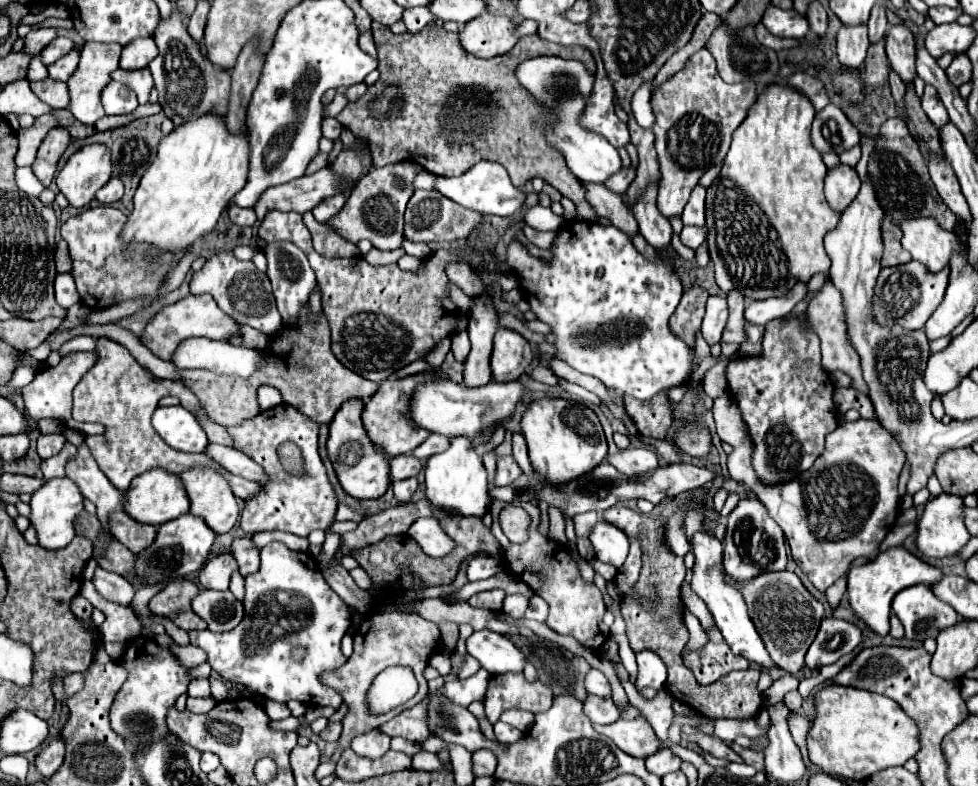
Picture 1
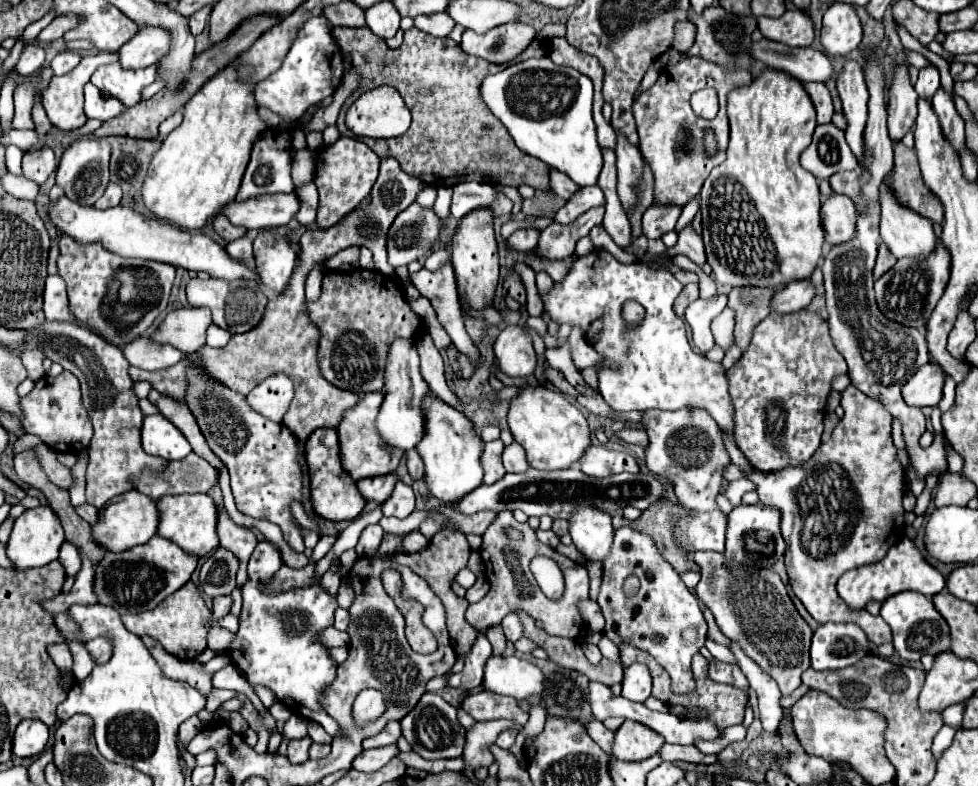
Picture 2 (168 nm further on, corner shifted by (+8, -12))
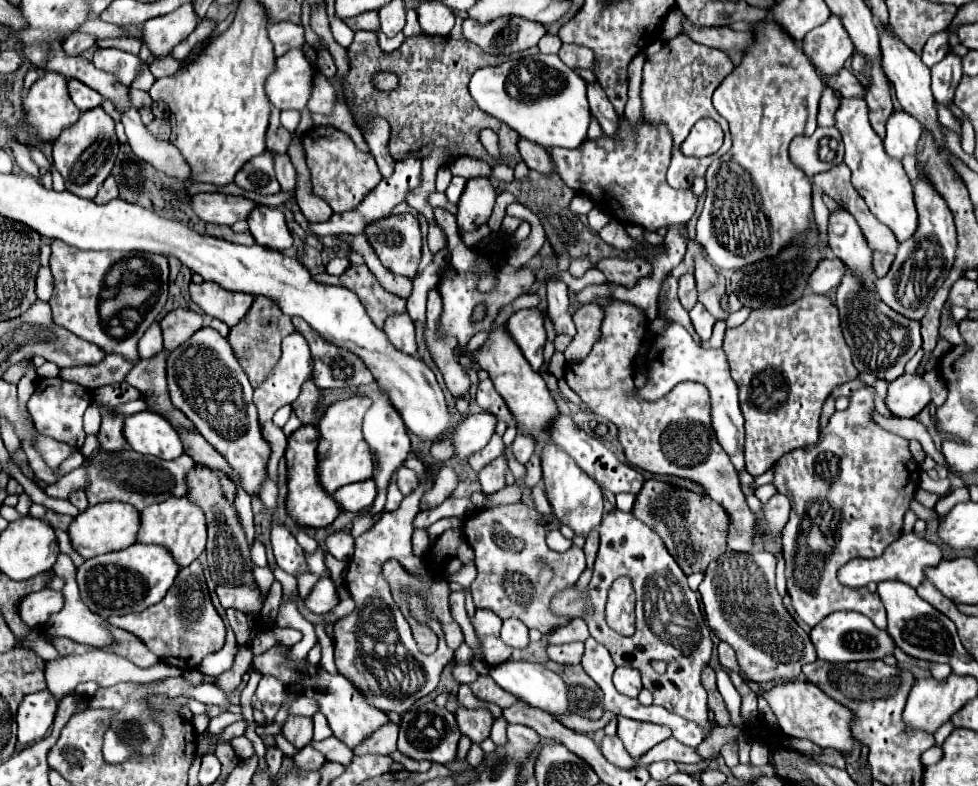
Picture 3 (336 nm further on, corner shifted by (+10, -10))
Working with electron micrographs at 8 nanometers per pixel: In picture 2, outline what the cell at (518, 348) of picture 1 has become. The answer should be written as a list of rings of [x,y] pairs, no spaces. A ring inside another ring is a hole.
[[[522,325],[504,327],[494,343],[494,353],[500,363],[500,371],[510,377],[532,375],[538,363],[532,337],[524,331]]]

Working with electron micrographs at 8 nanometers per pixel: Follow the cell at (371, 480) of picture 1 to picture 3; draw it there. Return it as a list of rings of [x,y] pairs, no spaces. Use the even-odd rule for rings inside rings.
[[[302,425],[298,431],[294,431],[288,437],[286,447],[286,463],[288,463],[288,501],[286,509],[288,513],[304,527],[328,527],[338,515],[340,505],[322,485],[320,485],[320,473],[318,473],[318,443],[320,443],[320,431],[314,425]]]

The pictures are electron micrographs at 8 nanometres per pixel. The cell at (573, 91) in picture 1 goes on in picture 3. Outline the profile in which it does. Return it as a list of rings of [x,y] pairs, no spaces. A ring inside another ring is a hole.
[[[536,53],[536,55],[522,57],[522,59],[506,61],[496,67],[482,67],[470,79],[470,95],[482,111],[506,123],[522,139],[528,139],[544,149],[552,149],[552,147],[576,149],[588,139],[590,107],[586,99],[586,81],[574,69],[564,65],[558,55]]]

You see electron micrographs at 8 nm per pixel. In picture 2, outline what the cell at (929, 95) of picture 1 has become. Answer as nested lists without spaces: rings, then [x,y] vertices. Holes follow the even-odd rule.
[[[928,63],[924,69],[920,69],[920,75],[918,75],[918,81],[916,81],[916,91],[920,97],[928,97],[932,99],[934,91],[938,89],[940,85],[940,73],[938,73],[938,67],[934,63]]]

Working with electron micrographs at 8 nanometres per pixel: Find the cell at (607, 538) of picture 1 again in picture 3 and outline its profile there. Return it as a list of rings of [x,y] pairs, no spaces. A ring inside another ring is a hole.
[[[554,443],[552,447],[544,447],[542,471],[546,497],[558,521],[562,525],[568,525],[574,531],[574,535],[582,537],[588,537],[592,529],[598,529],[604,517],[604,497],[598,483],[592,483],[592,479],[588,479],[588,475],[584,475],[584,471],[580,471],[576,463],[572,463],[572,459],[568,459],[568,455],[564,455],[564,451],[560,451]]]

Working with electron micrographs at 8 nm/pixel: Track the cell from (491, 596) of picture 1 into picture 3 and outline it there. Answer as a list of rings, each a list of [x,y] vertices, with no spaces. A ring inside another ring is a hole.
[[[524,503],[476,511],[472,519],[464,521],[464,537],[476,553],[478,567],[478,577],[470,587],[476,609],[492,609],[500,619],[516,617],[524,621],[526,627],[538,629],[544,635],[572,621],[566,615],[556,615],[550,609],[550,601],[558,591],[564,591],[578,581],[586,569],[586,559],[578,547],[556,553],[546,545],[546,533],[556,527],[560,527],[560,523],[554,515],[542,515],[528,509]],[[540,557],[546,559],[544,569],[536,563]]]

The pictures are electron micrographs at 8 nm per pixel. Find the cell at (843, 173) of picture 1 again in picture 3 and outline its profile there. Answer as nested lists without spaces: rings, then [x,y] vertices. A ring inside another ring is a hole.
[[[846,209],[830,213],[828,245],[838,259],[842,259],[852,271],[856,271],[856,275],[860,275],[864,287],[870,287],[874,291],[872,251],[868,249],[868,243],[856,219]]]

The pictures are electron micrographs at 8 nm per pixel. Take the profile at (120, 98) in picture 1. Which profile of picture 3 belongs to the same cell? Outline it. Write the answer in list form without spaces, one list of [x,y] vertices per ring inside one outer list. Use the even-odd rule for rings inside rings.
[[[70,79],[68,91],[70,91],[70,97],[72,97],[74,105],[76,105],[80,111],[90,111],[90,109],[94,109],[94,107],[100,107],[102,101],[104,101],[104,97],[102,97],[98,91],[90,89],[88,85],[80,83],[78,79]]]

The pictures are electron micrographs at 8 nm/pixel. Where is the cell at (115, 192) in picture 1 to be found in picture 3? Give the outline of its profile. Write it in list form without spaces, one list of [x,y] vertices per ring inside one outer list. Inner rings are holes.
[[[108,177],[108,179],[104,181],[104,185],[100,187],[98,195],[94,197],[94,201],[96,201],[98,205],[104,205],[104,203],[116,199],[116,197],[118,197],[118,185],[116,185],[116,181],[114,181],[112,177]]]

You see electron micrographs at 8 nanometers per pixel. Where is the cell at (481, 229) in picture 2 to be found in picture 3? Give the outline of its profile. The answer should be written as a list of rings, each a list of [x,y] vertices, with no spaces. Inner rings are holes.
[[[486,177],[468,179],[468,187],[464,189],[464,195],[458,203],[456,223],[460,235],[466,235],[470,231],[476,231],[478,227],[486,225],[496,201],[496,191]]]

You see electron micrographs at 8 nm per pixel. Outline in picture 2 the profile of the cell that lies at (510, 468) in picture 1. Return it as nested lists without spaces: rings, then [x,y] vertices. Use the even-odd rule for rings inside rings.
[[[500,439],[484,443],[482,465],[484,465],[484,483],[486,485],[496,483],[506,473],[504,465],[502,465],[502,449],[504,449],[504,443]]]

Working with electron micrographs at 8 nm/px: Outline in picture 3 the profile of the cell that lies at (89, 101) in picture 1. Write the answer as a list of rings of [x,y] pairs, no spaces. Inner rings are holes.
[[[46,71],[40,75],[40,79],[24,95],[24,109],[28,125],[32,125],[36,133],[44,139],[56,139],[64,129],[70,129],[80,117],[80,111],[72,103],[68,93],[68,77],[56,71]]]

